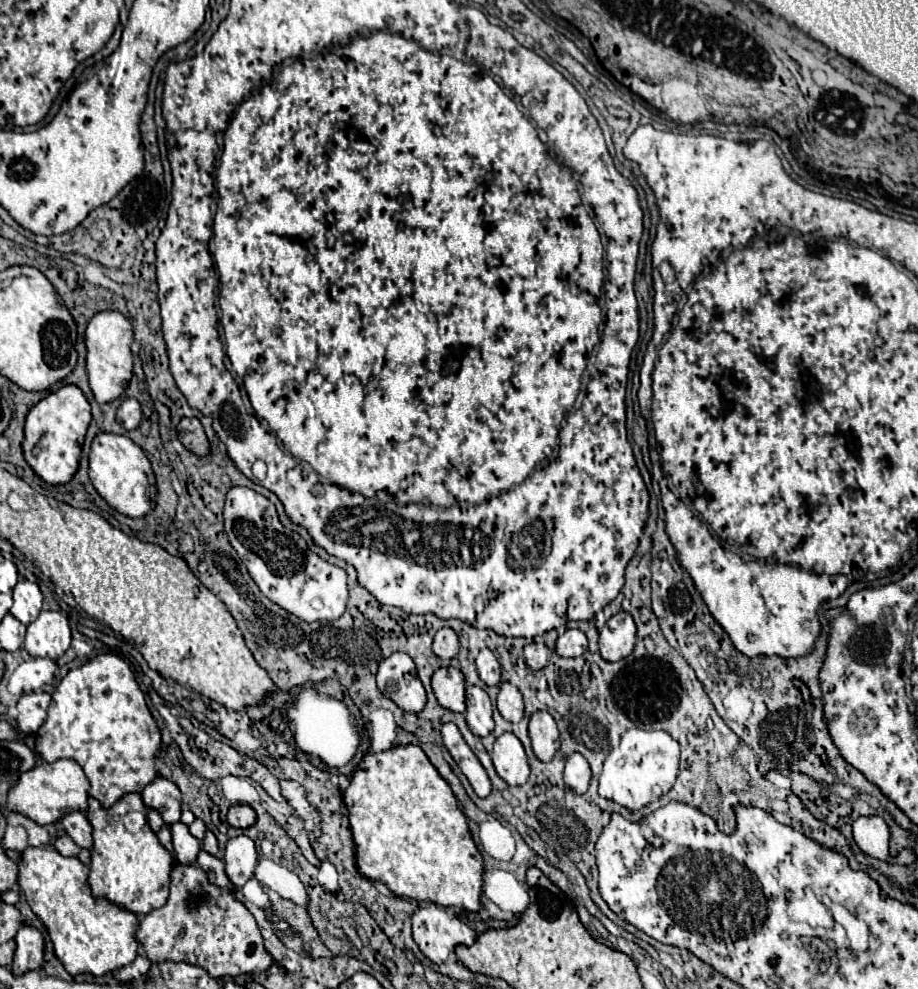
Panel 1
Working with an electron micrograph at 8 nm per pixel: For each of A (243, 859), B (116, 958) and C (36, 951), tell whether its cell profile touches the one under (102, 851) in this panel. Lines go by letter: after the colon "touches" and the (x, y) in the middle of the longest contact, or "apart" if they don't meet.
A: apart
B: touches (107, 898)
C: apart

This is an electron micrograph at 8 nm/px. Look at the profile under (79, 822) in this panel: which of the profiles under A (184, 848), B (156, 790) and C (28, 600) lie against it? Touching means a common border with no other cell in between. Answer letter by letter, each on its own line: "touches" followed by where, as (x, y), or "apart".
A: apart
B: apart
C: apart

